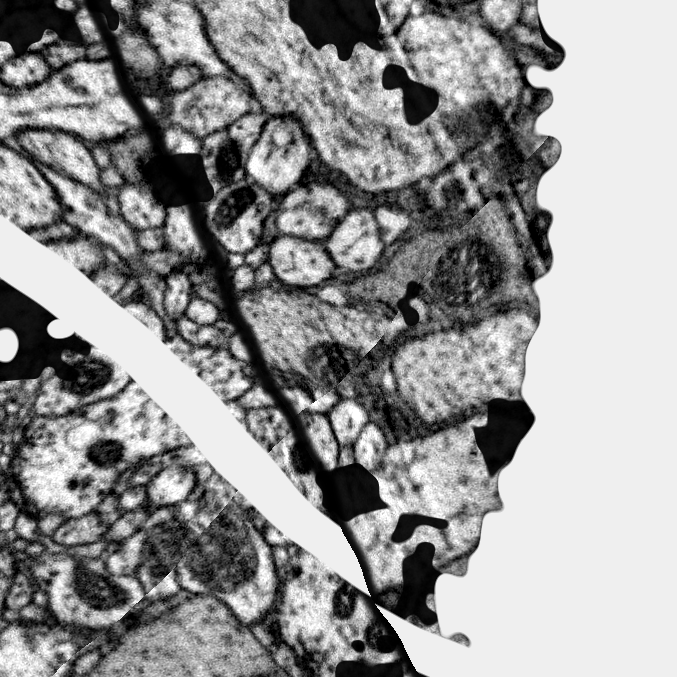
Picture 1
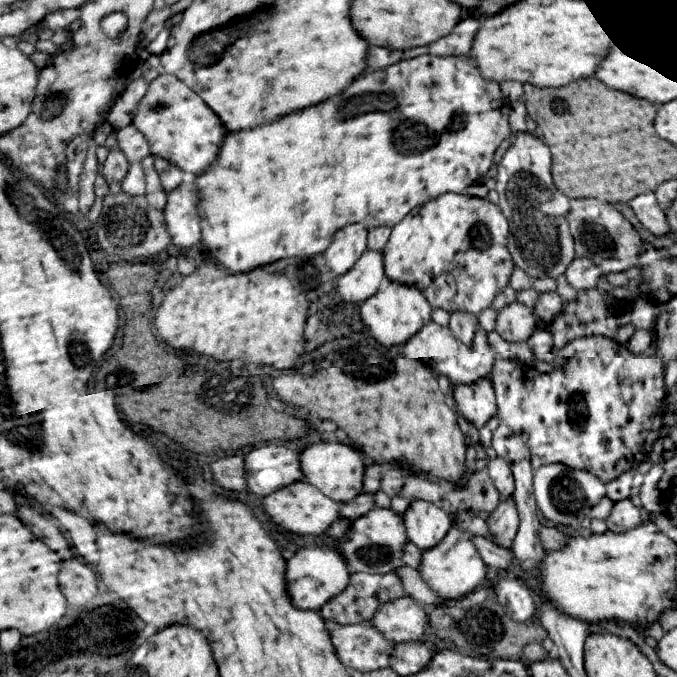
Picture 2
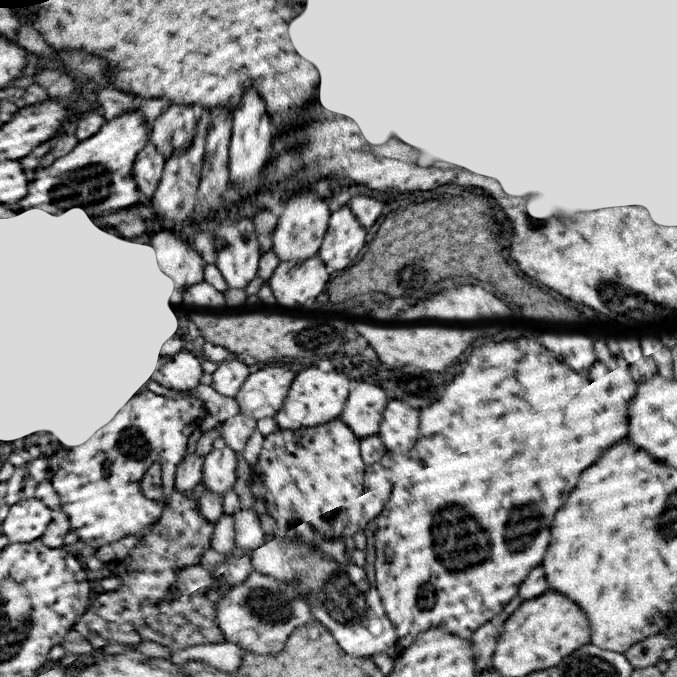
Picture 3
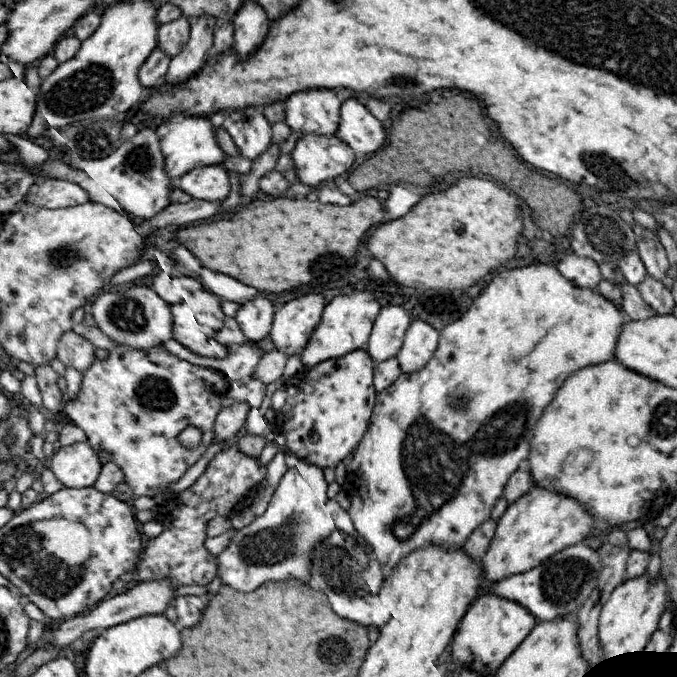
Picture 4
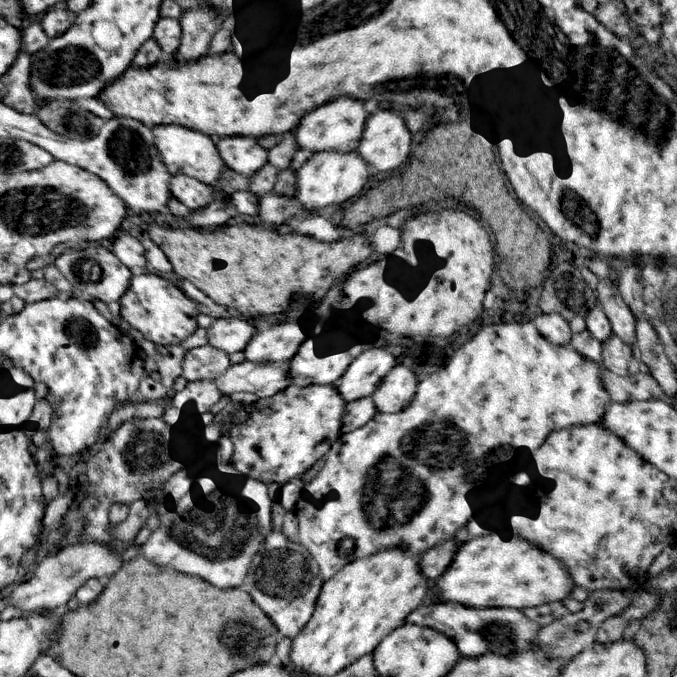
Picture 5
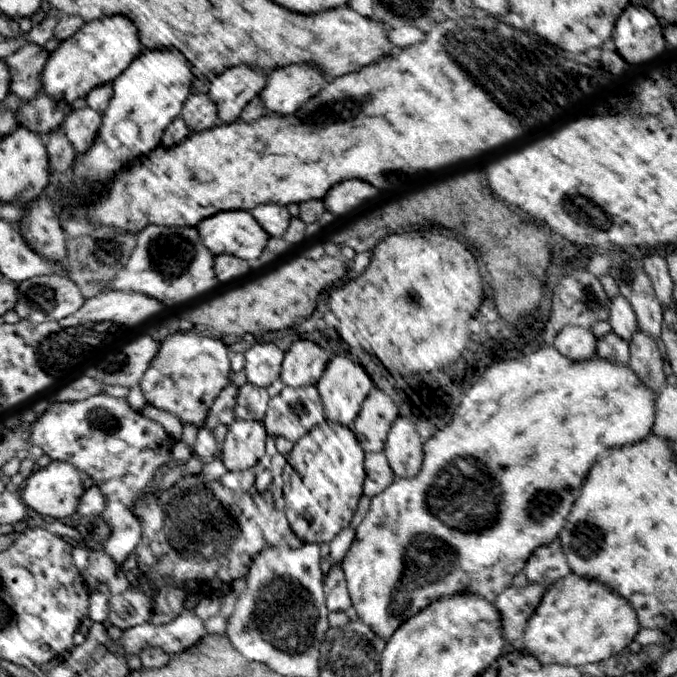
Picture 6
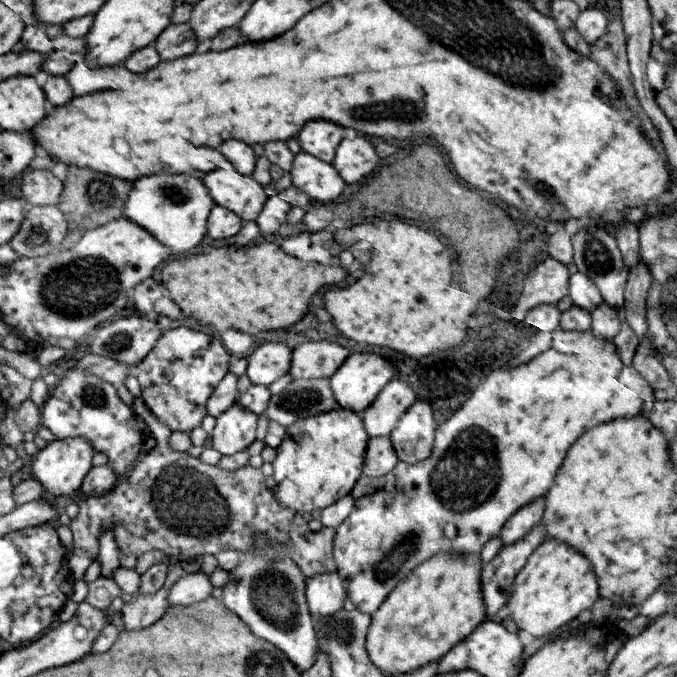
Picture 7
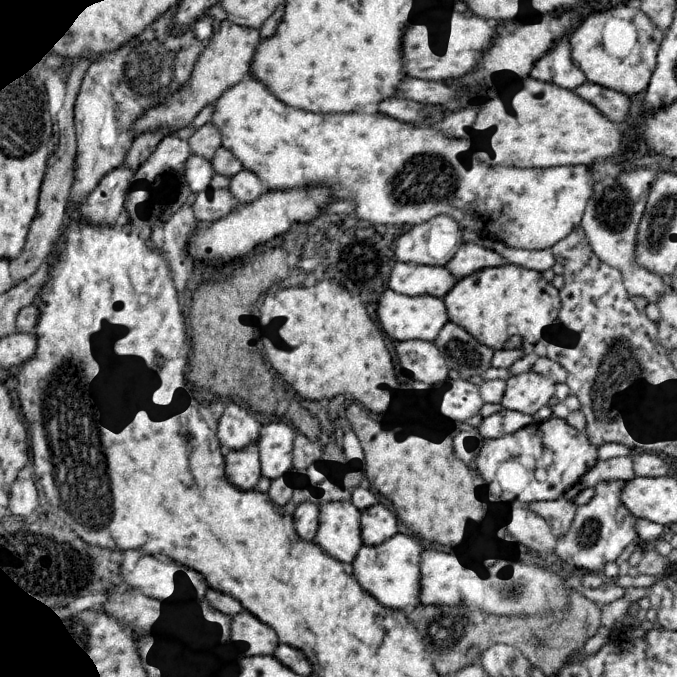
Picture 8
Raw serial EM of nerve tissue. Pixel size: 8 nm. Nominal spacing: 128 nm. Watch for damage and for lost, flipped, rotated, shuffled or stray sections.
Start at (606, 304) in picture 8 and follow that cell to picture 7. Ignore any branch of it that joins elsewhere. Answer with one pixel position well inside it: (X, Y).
(171, 501)

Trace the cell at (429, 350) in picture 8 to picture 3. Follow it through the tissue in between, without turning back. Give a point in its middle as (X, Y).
(262, 394)

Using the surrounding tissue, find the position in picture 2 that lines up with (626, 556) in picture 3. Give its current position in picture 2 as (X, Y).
(256, 33)

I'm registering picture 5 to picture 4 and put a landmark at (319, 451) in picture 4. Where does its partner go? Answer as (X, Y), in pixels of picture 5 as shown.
(261, 474)

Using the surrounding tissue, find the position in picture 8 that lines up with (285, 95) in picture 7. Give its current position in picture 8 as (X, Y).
(240, 525)

